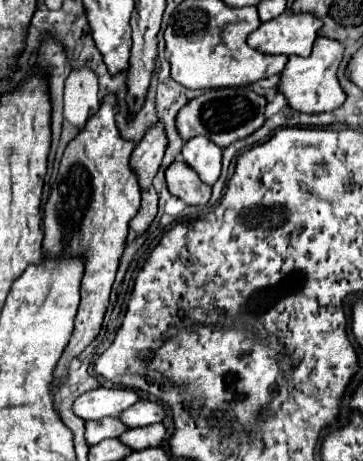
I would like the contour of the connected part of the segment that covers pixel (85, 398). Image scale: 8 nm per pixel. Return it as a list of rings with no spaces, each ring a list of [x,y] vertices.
[[[97,388],[81,394],[73,402],[73,412],[83,420],[101,420],[105,416],[117,416],[137,402],[137,394],[133,390],[119,388]]]

